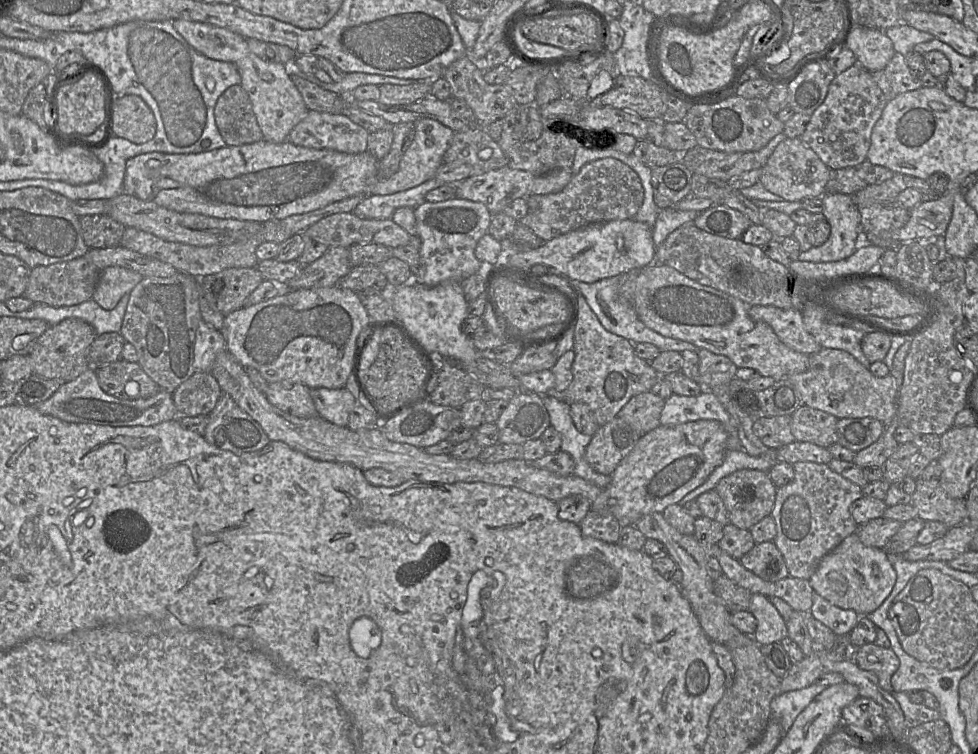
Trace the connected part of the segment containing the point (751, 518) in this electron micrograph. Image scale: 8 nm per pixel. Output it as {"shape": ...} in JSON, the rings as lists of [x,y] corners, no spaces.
{"shape":[[[743,469],[722,478],[714,488],[726,508],[729,522],[734,526],[750,530],[750,528],[773,510],[776,487],[767,472]]]}

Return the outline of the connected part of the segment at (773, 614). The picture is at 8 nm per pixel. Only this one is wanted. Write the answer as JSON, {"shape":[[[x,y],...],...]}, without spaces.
{"shape":[[[752,595],[748,611],[757,621],[753,639],[758,645],[781,642],[788,636],[784,619],[766,596]]]}

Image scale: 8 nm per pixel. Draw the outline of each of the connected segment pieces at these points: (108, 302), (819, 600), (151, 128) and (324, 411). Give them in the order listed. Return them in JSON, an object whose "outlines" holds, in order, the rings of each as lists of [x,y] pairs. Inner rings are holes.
{"outlines":[[[[106,267],[102,270],[92,299],[103,309],[112,310],[143,279],[141,274],[124,267]]],[[[815,592],[809,614],[827,626],[836,636],[850,634],[860,619],[860,615],[855,611],[832,605]]],[[[137,95],[117,97],[112,114],[114,136],[135,144],[152,140],[156,134],[156,119],[145,101]]],[[[346,387],[340,389],[315,388],[310,394],[319,416],[340,427],[347,427],[355,398]]]]}

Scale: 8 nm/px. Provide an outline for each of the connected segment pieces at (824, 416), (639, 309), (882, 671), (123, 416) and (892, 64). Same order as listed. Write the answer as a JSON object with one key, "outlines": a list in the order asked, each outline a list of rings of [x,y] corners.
{"outlines":[[[[802,402],[791,416],[791,432],[797,441],[829,448],[837,443],[837,421],[835,416]]],[[[654,262],[641,269],[636,278],[632,305],[639,320],[648,328],[670,338],[692,343],[718,355],[728,357],[737,368],[751,368],[763,377],[776,380],[806,371],[809,355],[796,352],[783,344],[765,322],[755,321],[748,315],[748,305],[741,299],[710,286],[705,286],[666,264]]],[[[865,644],[855,650],[854,661],[862,670],[875,674],[882,689],[893,692],[891,679],[899,668],[899,659],[891,648]]],[[[93,367],[88,368],[74,380],[63,383],[49,399],[34,407],[44,415],[50,415],[65,422],[112,427],[153,426],[178,418],[173,394],[160,390],[150,398],[132,400],[116,398],[101,389]]],[[[898,52],[884,69],[870,73],[884,93],[887,102],[899,94],[923,87],[921,80],[910,72],[905,56]]]]}

